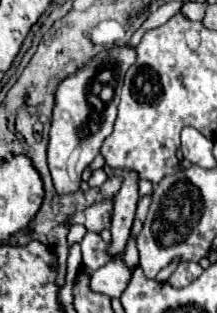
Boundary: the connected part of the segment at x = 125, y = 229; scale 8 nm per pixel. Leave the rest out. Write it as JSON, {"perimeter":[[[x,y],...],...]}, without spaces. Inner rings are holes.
{"perimeter":[[[125,174],[125,180],[121,184],[121,190],[115,196],[115,210],[113,210],[113,224],[111,224],[111,234],[113,240],[109,244],[109,254],[117,256],[125,250],[131,224],[135,218],[135,208],[139,202],[139,174]]]}

